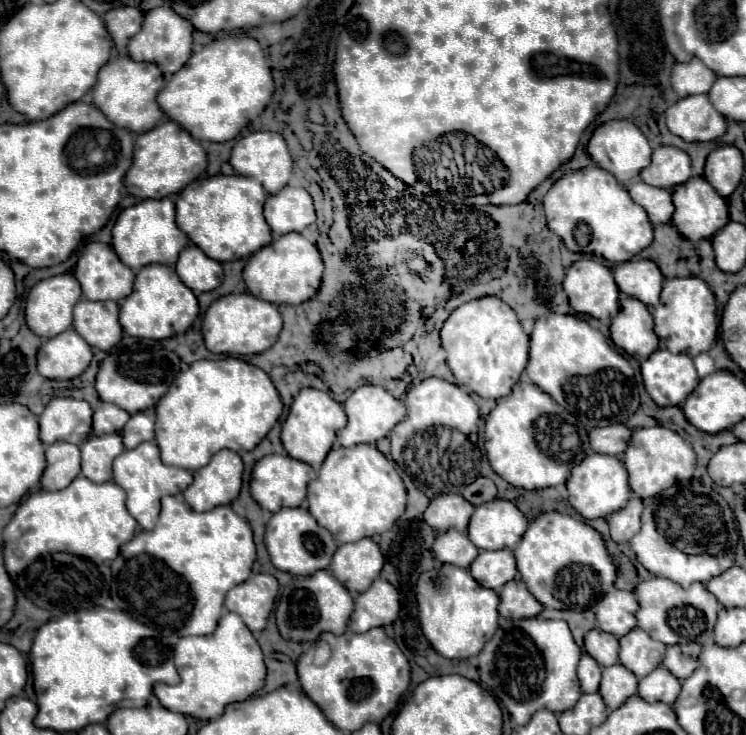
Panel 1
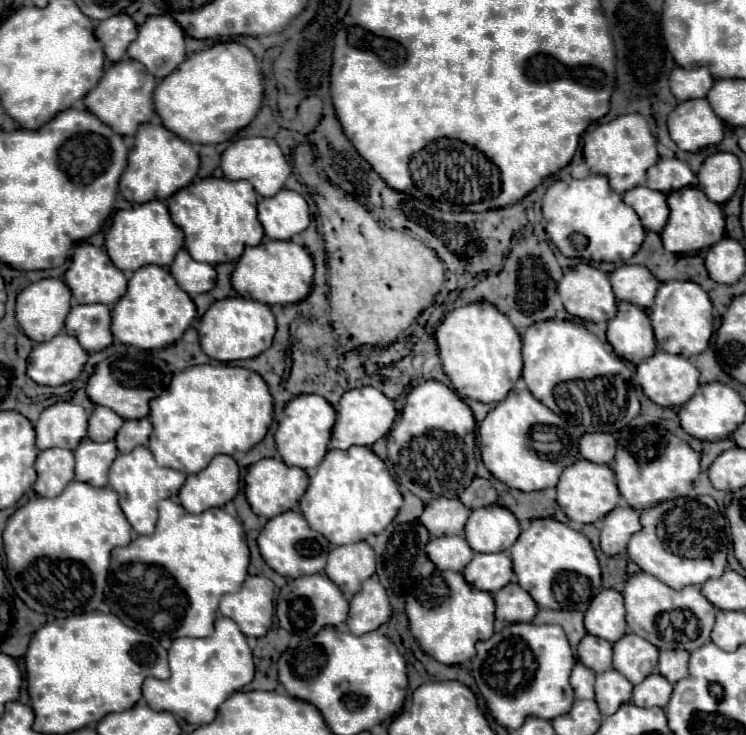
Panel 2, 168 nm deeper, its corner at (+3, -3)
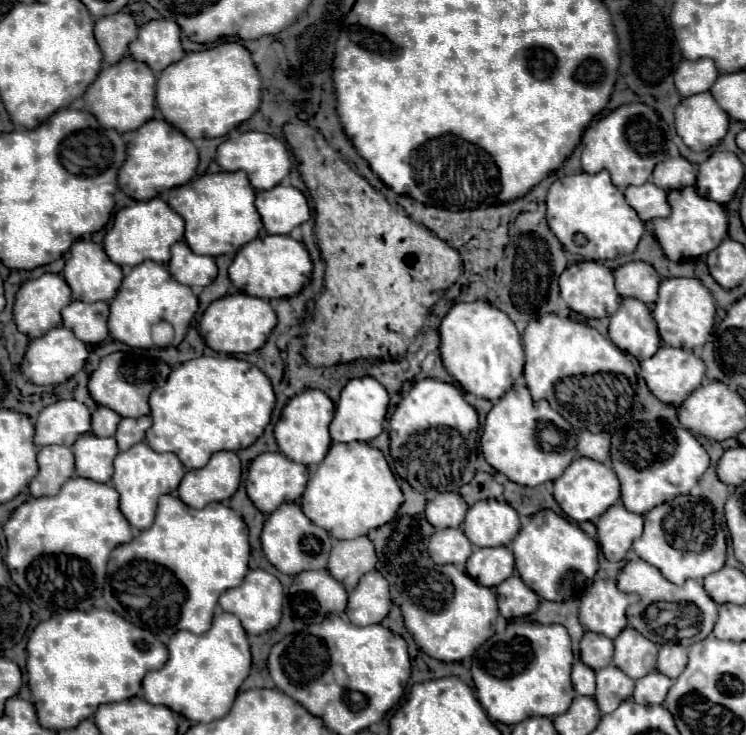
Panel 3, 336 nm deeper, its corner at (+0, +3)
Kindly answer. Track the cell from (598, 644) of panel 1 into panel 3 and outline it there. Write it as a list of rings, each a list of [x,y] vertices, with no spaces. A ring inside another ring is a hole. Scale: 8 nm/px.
[[[586,632],[580,642],[580,658],[592,670],[600,670],[612,662],[612,640],[596,632]]]

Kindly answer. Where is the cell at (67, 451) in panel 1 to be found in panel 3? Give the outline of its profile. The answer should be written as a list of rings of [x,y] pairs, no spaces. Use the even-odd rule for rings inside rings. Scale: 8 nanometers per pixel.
[[[48,446],[38,452],[40,472],[30,482],[30,494],[34,498],[56,494],[62,484],[74,476],[72,448],[68,446]]]

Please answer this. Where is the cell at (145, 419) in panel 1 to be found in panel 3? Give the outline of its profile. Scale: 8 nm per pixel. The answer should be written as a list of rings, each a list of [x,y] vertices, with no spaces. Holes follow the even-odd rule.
[[[142,416],[142,418],[122,418],[116,430],[116,442],[120,450],[128,450],[132,444],[138,444],[144,440],[146,430],[152,426],[150,416]]]

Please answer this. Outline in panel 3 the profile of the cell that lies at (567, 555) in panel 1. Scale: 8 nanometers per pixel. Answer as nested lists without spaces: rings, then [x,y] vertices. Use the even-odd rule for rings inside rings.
[[[552,510],[536,512],[514,538],[510,548],[514,552],[520,578],[544,600],[566,602],[570,598],[580,598],[592,584],[598,570],[598,544],[576,524],[570,524]]]

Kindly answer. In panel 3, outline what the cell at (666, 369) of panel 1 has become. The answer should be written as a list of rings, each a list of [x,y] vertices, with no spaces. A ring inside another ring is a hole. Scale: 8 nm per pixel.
[[[660,346],[652,358],[640,363],[640,369],[639,377],[646,380],[650,392],[660,402],[672,404],[676,408],[686,400],[688,394],[692,394],[702,384],[704,378],[704,362],[692,352],[682,348],[672,348],[672,346]]]

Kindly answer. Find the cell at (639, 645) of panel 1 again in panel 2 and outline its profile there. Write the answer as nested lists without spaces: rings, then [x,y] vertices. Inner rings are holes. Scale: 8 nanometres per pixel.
[[[627,632],[613,644],[613,668],[631,684],[643,682],[657,668],[659,650],[645,638]]]

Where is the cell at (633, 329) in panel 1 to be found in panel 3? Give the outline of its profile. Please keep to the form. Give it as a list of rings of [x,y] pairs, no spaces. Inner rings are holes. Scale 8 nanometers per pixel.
[[[622,298],[622,304],[616,314],[610,316],[608,334],[620,350],[630,352],[638,360],[654,356],[660,348],[656,322],[648,306],[640,300]]]

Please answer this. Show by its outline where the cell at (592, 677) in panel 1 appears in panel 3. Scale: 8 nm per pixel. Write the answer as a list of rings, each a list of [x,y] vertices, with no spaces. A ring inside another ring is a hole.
[[[576,662],[572,666],[572,684],[574,690],[582,696],[594,696],[596,682],[594,682],[594,670],[588,668],[584,662]]]

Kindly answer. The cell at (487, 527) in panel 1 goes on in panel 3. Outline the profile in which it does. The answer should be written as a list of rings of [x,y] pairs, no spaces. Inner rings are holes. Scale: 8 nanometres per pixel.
[[[480,500],[468,508],[462,530],[474,546],[508,546],[520,532],[520,520],[508,502]]]

